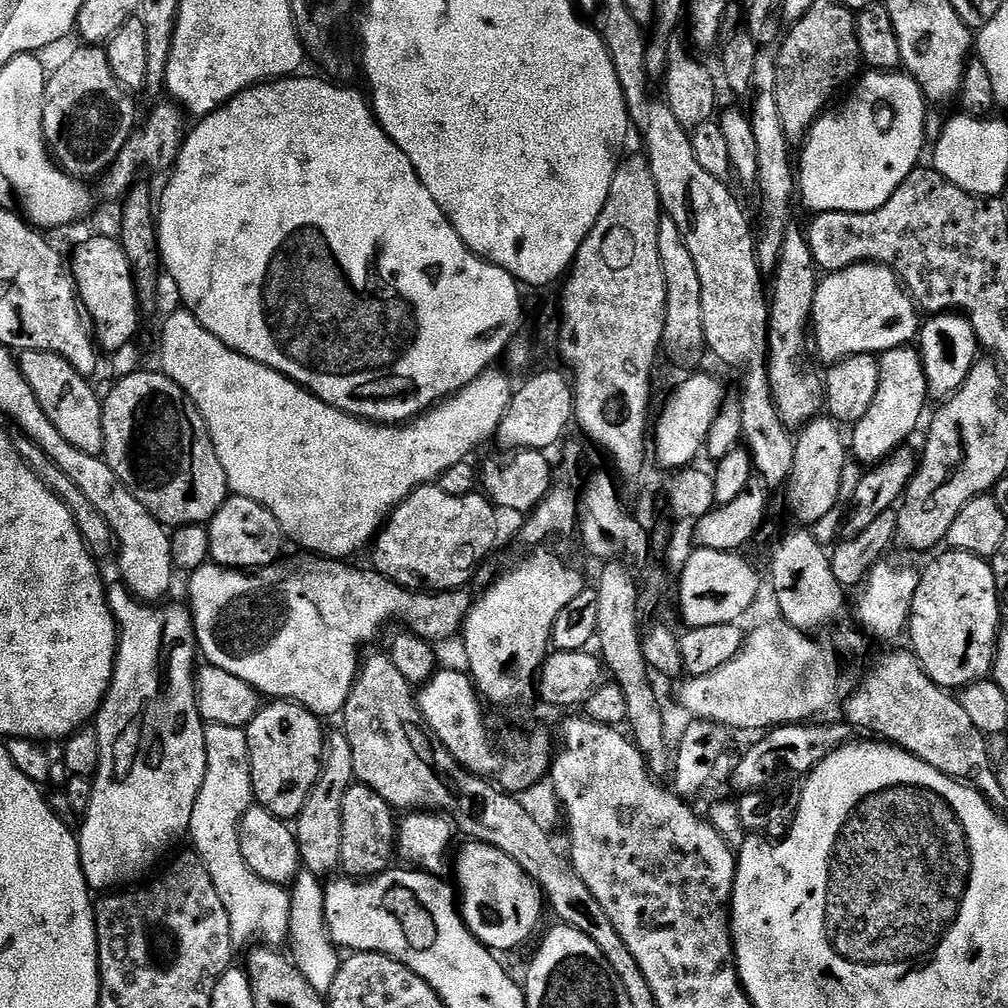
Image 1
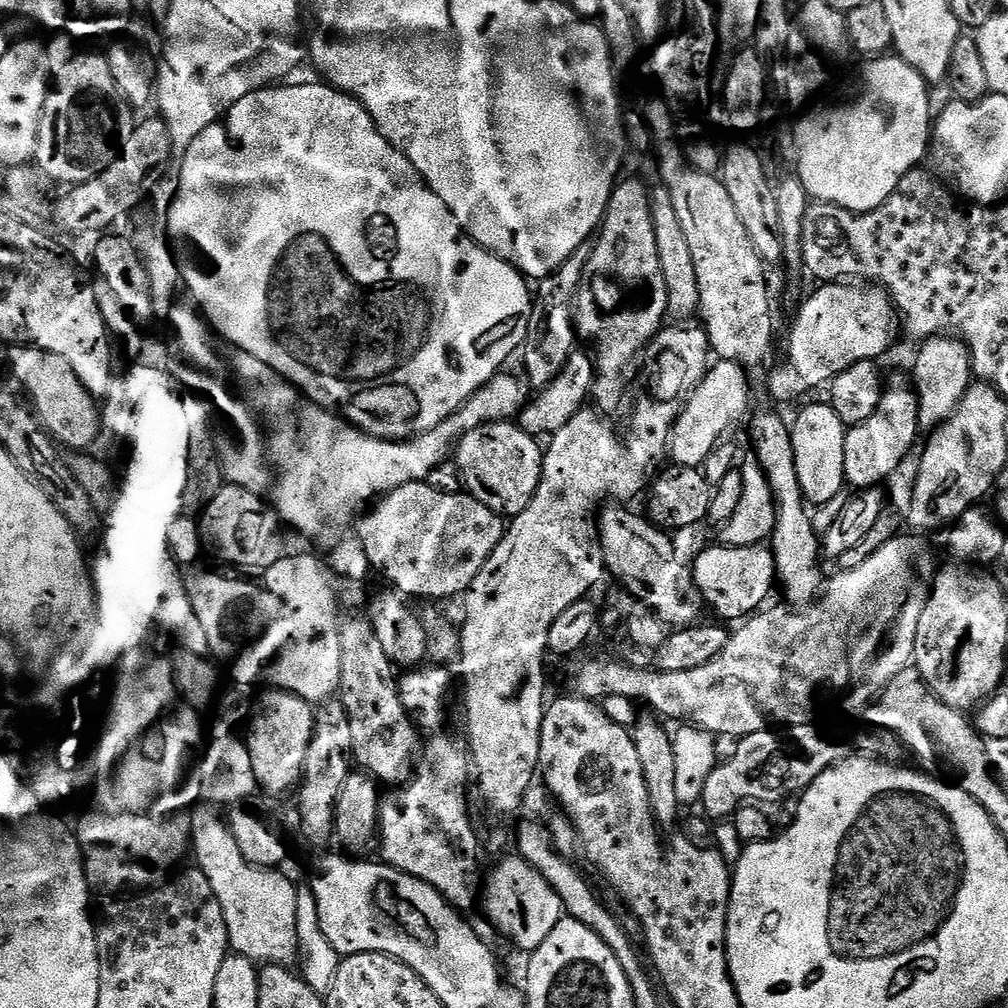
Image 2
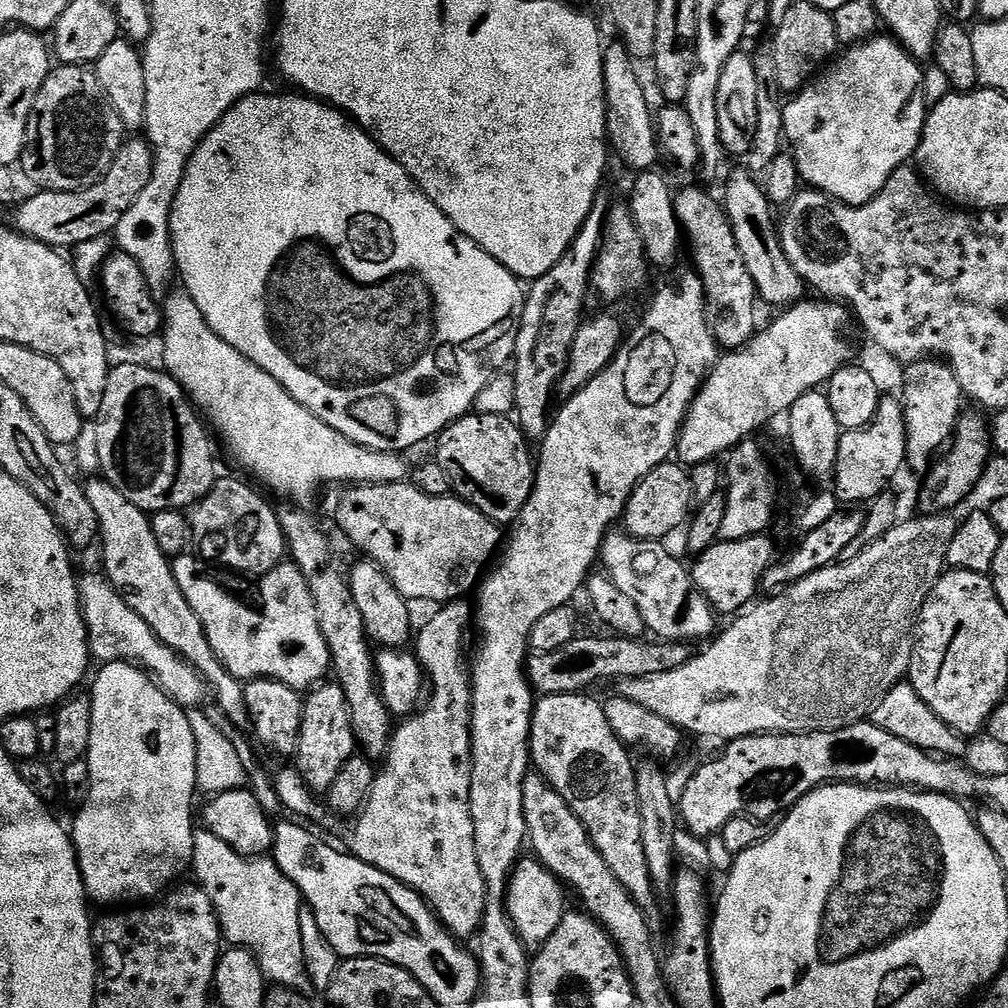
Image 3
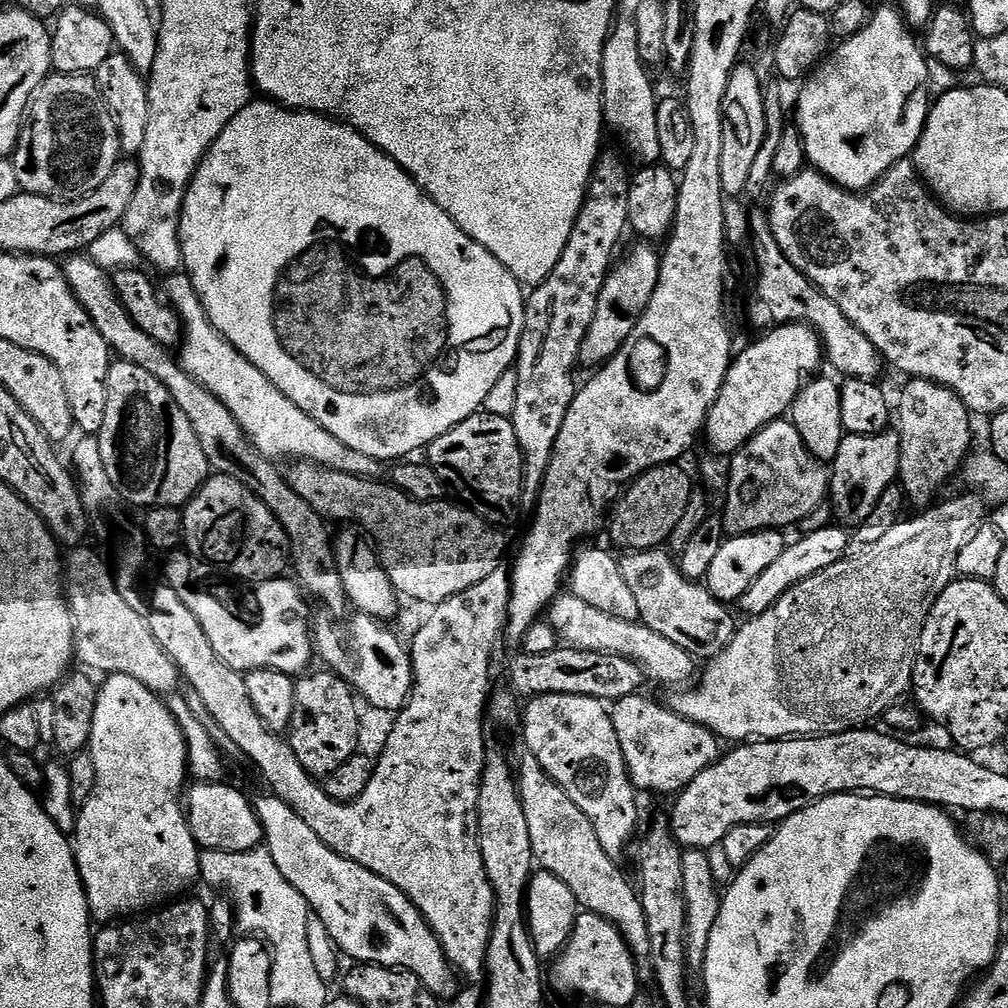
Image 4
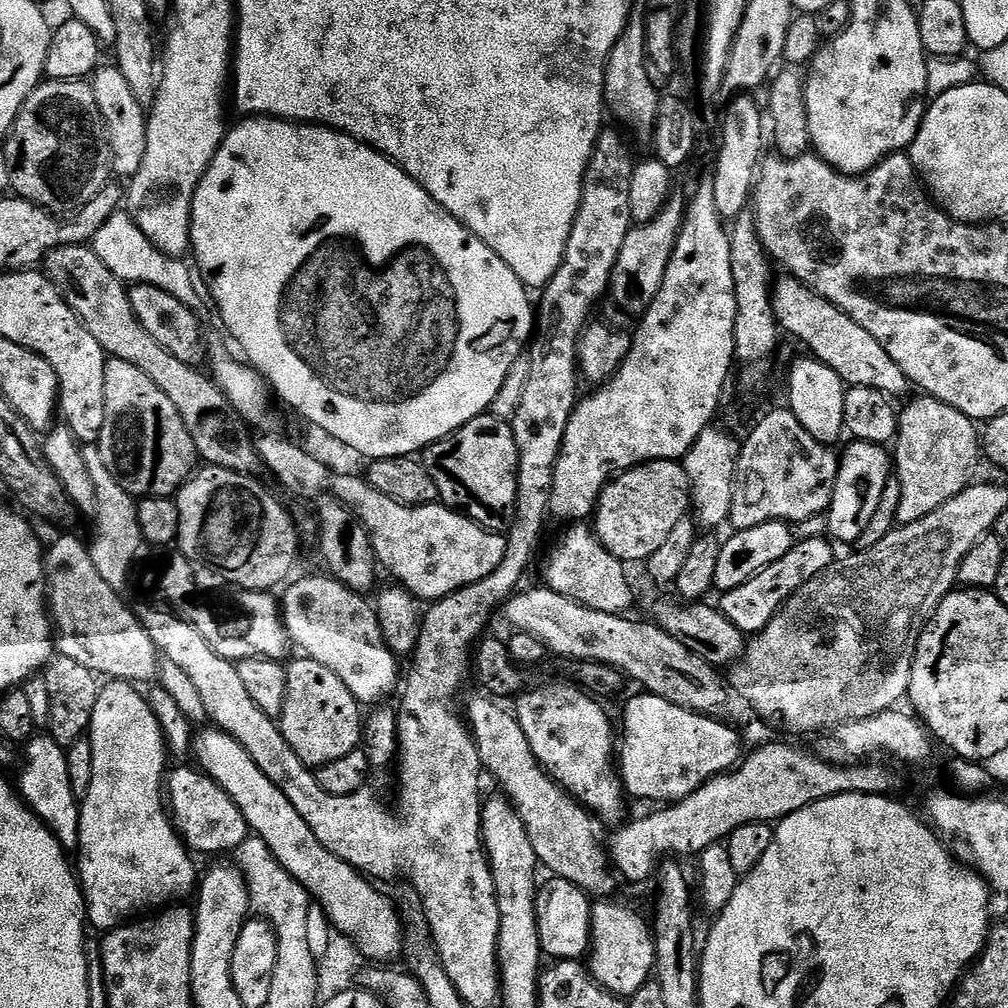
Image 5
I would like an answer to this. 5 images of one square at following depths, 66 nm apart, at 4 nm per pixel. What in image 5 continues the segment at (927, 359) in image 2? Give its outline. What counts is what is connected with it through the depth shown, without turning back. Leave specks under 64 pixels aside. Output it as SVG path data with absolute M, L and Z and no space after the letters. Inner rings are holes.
M920 394L917 397L917 400L909 399L904 412L902 408L899 413L898 439L894 444L894 479L900 483L902 490L902 502L896 515L896 524L900 526L918 522L926 518L926 514L934 514L938 506L962 494L962 490L966 490L968 485L973 483L975 468L982 461L982 436L978 431L977 421L962 414L960 410L946 406L946 402L936 400L933 396Z

